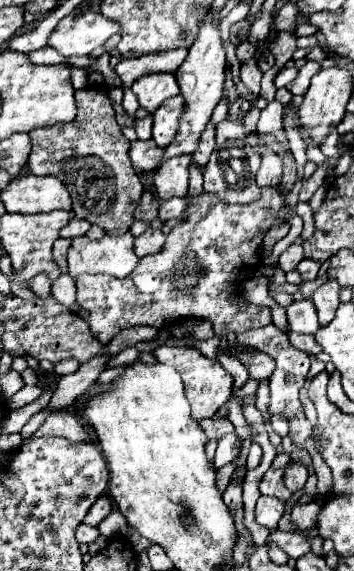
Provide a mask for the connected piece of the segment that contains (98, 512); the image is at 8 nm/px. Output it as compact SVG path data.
M103 494L103 496L99 496L99 500L91 506L91 512L87 512L83 524L87 524L87 526L99 526L99 524L111 514L111 510L113 510L111 498L109 498L107 494Z

